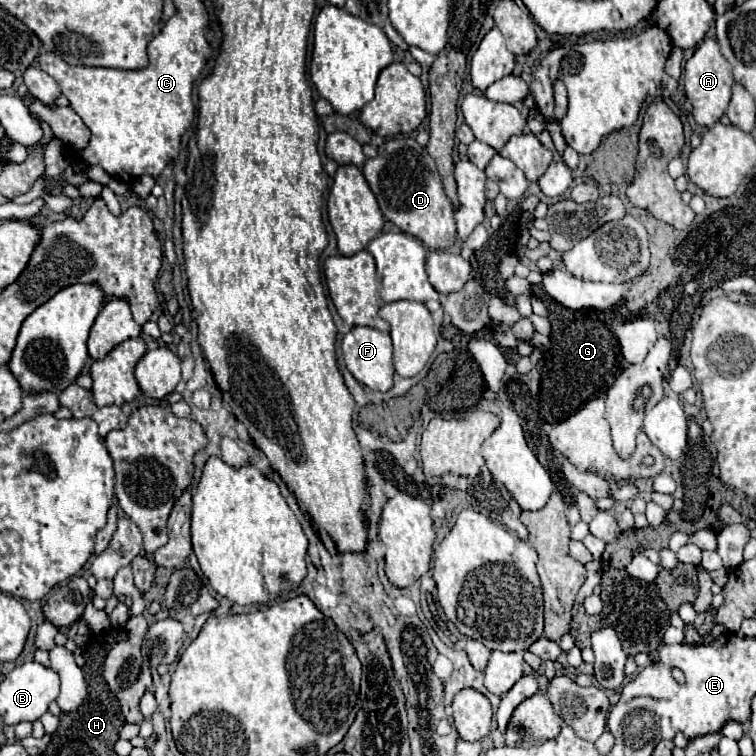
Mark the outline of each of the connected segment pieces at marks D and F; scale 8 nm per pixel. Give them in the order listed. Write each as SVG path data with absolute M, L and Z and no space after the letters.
M388 140L378 148L376 158L368 158L362 168L384 218L396 224L402 232L408 232L422 240L430 250L446 250L456 240L456 224L452 202L444 194L440 174L432 156L414 140Z
M354 326L342 338L342 354L354 378L372 390L392 388L392 340L390 334L368 326Z

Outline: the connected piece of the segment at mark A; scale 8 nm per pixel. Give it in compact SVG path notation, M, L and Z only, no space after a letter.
M704 38L698 44L696 52L692 54L692 58L684 66L684 90L686 90L688 100L694 106L692 116L694 116L696 124L710 128L722 118L722 114L726 112L728 102L730 102L732 84L734 84L732 68L728 64L728 60L722 56L718 42L712 40L712 38Z

